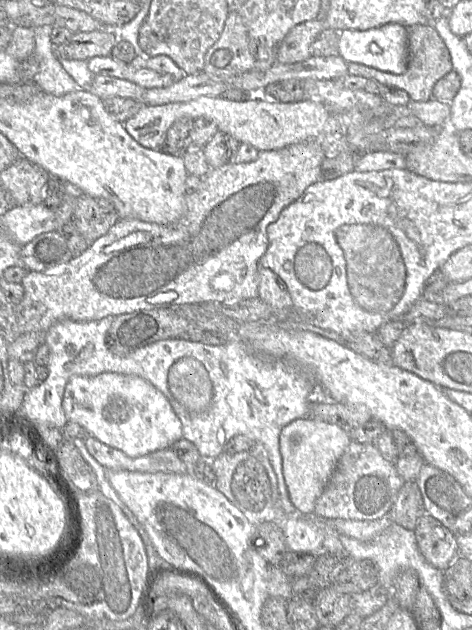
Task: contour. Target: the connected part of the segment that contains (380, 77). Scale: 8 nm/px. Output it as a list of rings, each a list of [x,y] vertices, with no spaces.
[[[433,23],[416,24],[408,28],[408,67],[403,74],[393,74],[359,63],[349,62],[348,73],[373,79],[382,85],[406,91],[412,101],[428,101],[433,97],[435,83],[453,70],[451,57],[444,41],[435,30]]]

